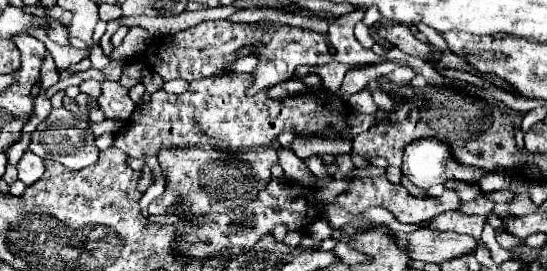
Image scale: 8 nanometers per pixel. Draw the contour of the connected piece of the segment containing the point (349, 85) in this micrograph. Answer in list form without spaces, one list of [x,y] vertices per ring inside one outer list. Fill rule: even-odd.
[[[382,62],[382,64],[368,66],[368,68],[352,68],[352,70],[348,70],[346,76],[344,76],[344,82],[342,82],[342,86],[340,86],[340,98],[342,98],[342,100],[348,100],[348,96],[364,90],[368,82],[378,80],[380,76],[386,76],[386,74],[392,72],[394,68],[396,68],[396,64],[392,64],[392,62]]]

